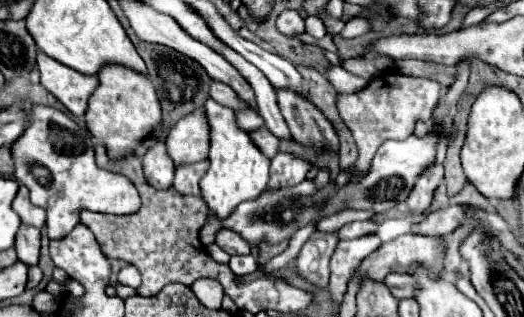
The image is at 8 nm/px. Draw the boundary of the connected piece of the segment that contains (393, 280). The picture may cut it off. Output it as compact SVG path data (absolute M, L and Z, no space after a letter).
M397 272L387 274L383 282L385 282L385 286L389 286L391 294L393 294L397 300L401 300L401 298L411 298L411 296L413 296L413 288L417 286L415 280L413 280L409 274L397 274Z

